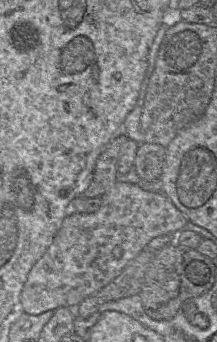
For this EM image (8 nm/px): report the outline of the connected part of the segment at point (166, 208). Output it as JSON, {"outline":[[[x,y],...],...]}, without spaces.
{"outline":[[[117,181],[101,196],[101,199],[102,205],[96,212],[79,213],[71,210],[65,217],[52,244],[48,247],[44,255],[34,264],[27,276],[27,280],[25,281],[20,296],[20,302],[25,313],[39,315],[46,311],[55,311],[60,307],[76,308],[84,299],[96,294],[103,287],[113,281],[118,275],[120,275],[127,264],[133,260],[142,250],[147,248],[148,243],[153,238],[161,235],[174,235],[176,238],[178,233],[184,230],[186,224],[188,223],[187,217],[172,203],[172,201],[164,193],[146,191],[136,184]]]}

